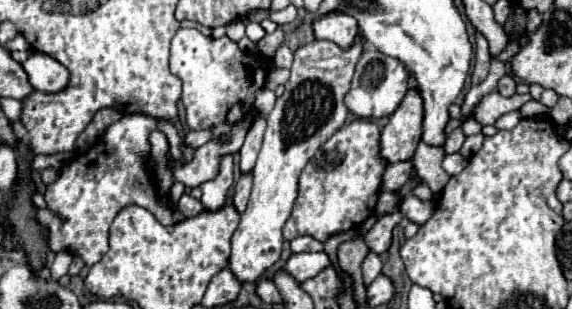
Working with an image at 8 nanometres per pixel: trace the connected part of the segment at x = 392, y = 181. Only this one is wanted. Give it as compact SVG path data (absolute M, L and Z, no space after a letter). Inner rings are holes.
M388 164L384 180L382 180L382 190L386 192L400 190L408 182L412 168L414 168L412 164Z

